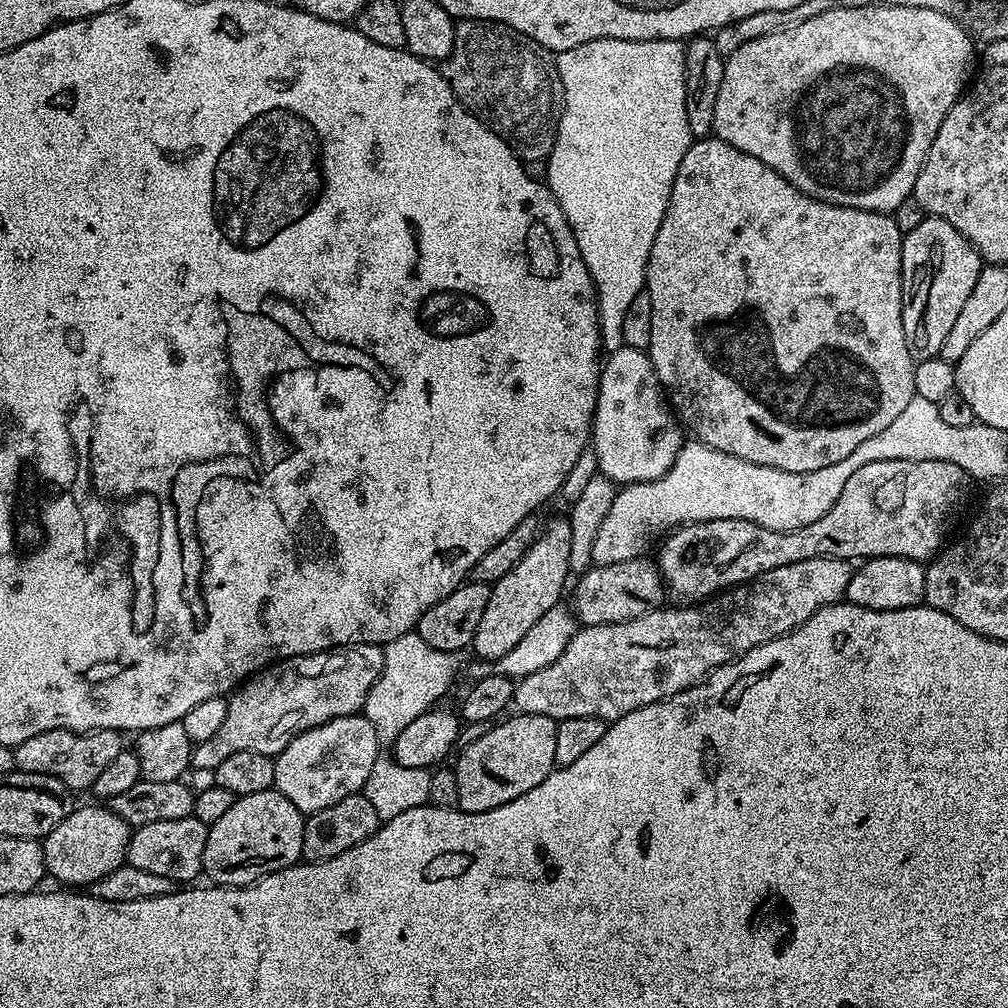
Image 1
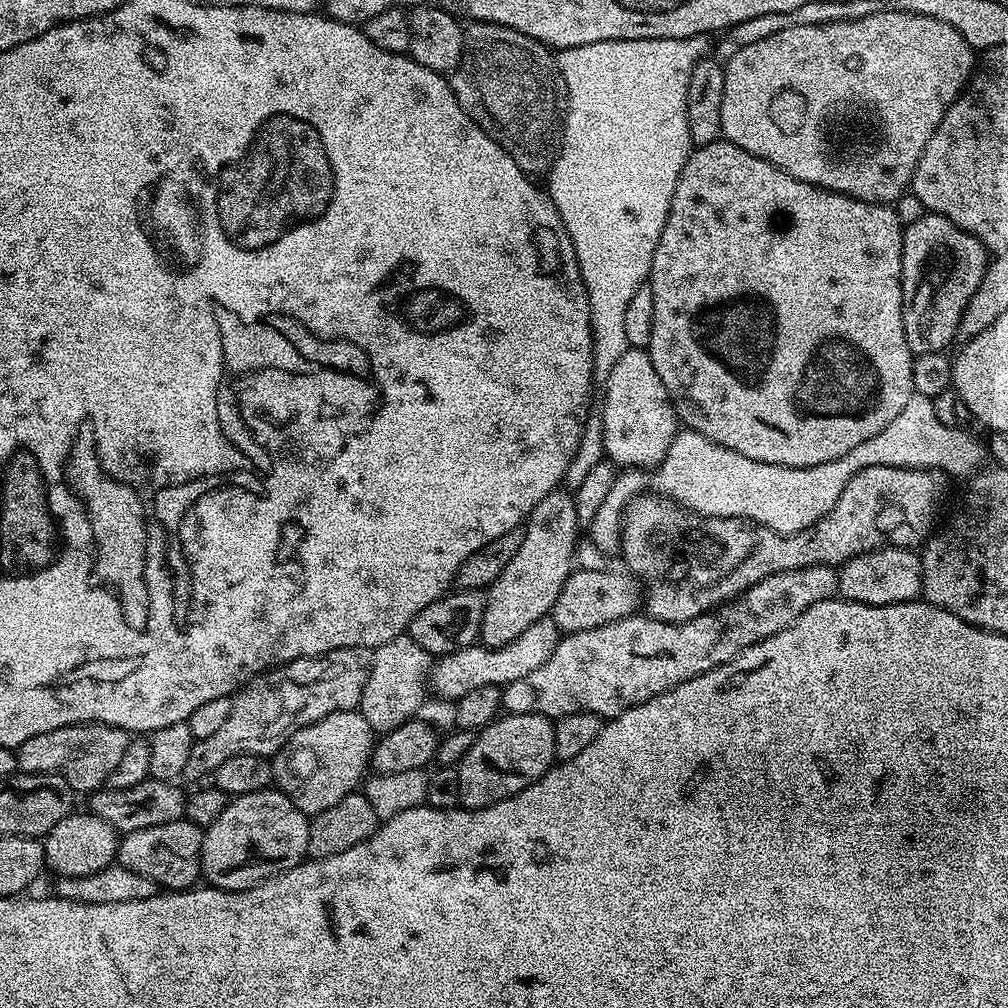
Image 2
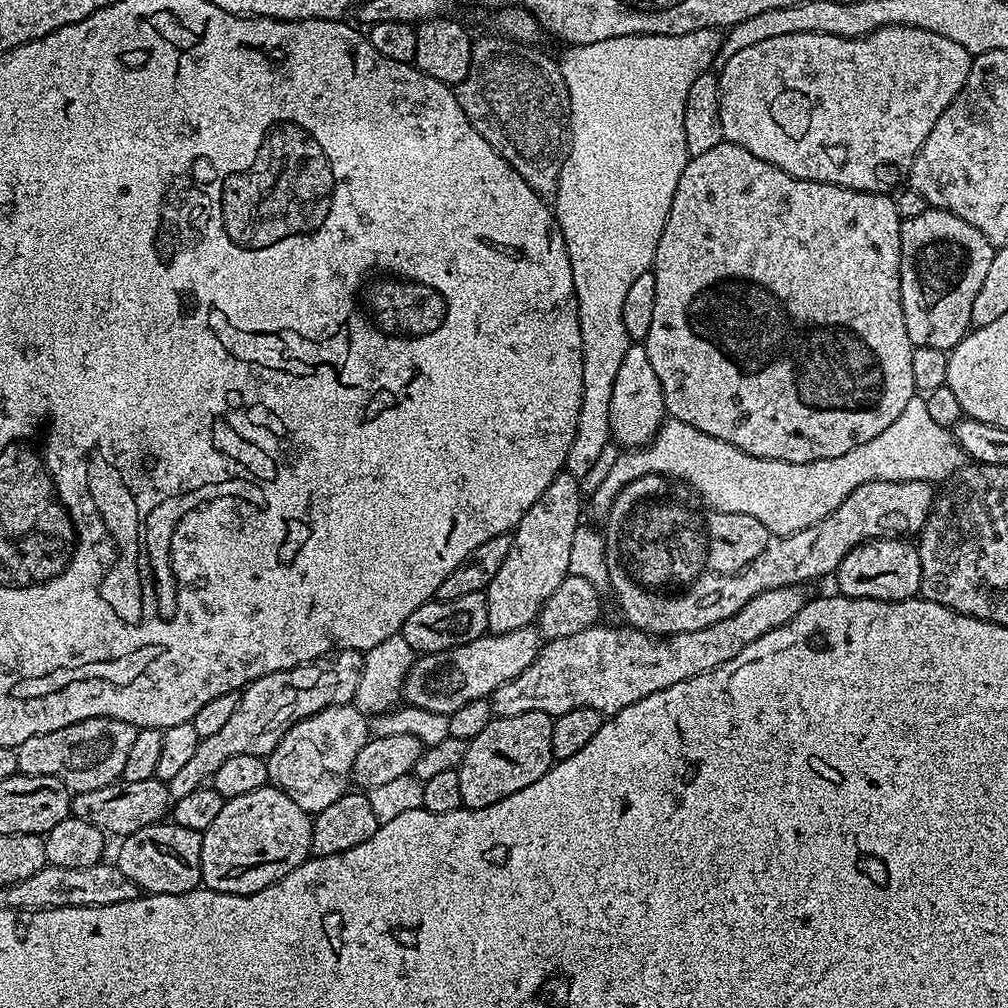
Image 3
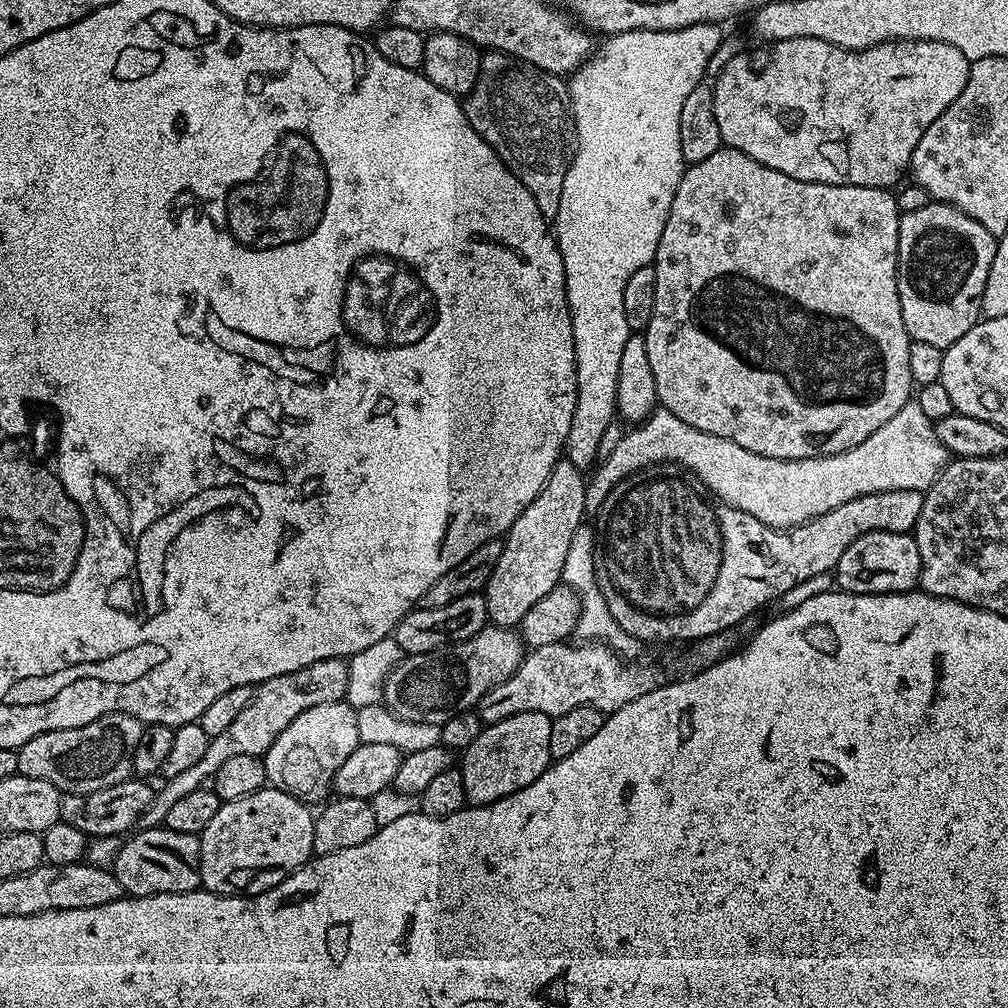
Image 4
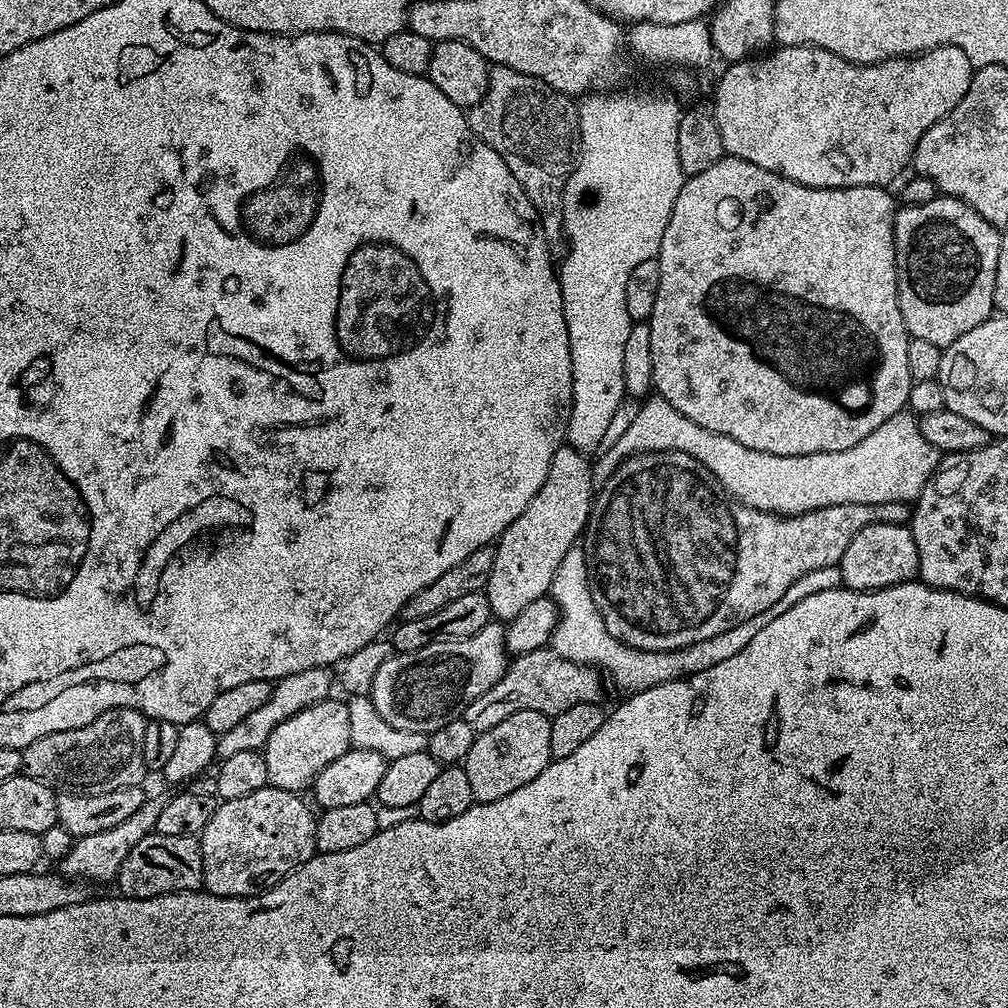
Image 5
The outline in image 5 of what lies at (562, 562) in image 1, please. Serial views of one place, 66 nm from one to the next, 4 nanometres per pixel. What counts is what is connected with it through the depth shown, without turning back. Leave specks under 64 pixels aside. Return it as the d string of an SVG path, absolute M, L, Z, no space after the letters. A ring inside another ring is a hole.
M561 446L554 454L554 458L550 458L550 470L546 482L542 482L542 490L538 490L538 494L534 494L534 498L530 498L530 506L526 506L526 510L522 510L522 514L518 514L518 518L514 518L514 522L510 522L510 526L500 535L499 540L495 541L494 547L496 557L494 558L494 566L492 572L488 575L488 586L486 595L490 602L490 610L493 617L497 621L507 622L518 618L518 614L522 614L522 610L526 610L526 606L530 606L530 602L538 602L538 598L548 596L552 590L552 579L554 574L558 574L558 566L562 566L562 558L566 558L566 550L570 550L570 546L574 546L581 539L579 536L585 535L586 529L590 524L592 514L592 501L594 499L594 485L592 483L592 464L589 457L585 453L579 452L577 448L571 446Z

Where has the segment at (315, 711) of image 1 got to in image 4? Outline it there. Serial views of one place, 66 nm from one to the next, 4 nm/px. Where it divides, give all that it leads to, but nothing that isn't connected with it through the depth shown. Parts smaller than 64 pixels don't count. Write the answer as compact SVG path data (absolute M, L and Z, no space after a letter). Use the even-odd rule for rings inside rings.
M326 658L322 662L314 662L302 670L294 670L290 674L278 674L278 678L270 678L264 681L253 691L252 701L222 730L222 734L211 737L206 746L206 754L202 754L190 770L183 774L174 774L163 781L164 789L157 791L152 797L150 806L146 808L139 822L140 828L158 828L163 825L170 806L178 802L178 798L198 790L202 778L208 774L216 774L230 758L237 754L250 754L251 756L263 757L270 750L274 738L302 714L302 710L310 710L310 706L322 706L322 702L338 702L344 700L348 694L348 660L344 658Z

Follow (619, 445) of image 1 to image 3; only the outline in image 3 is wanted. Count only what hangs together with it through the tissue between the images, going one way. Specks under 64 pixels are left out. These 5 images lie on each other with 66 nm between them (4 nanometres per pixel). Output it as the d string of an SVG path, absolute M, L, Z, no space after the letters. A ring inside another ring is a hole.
M633 343L626 350L626 358L622 358L622 366L618 366L618 375L614 378L614 391L610 394L612 440L625 449L650 444L665 419L662 386L658 382L658 374L654 374L650 354L646 354L643 343Z

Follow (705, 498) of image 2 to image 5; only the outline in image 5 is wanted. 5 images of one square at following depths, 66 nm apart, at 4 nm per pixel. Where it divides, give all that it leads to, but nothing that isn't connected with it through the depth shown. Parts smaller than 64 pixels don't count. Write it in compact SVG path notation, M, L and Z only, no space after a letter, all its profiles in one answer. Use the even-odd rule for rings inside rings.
M652 394L640 404L638 414L634 422L627 427L627 431L619 437L606 454L597 455L592 464L592 483L599 486L605 484L614 474L614 470L623 460L630 456L636 456L640 452L681 452L690 454L720 485L724 487L725 493L740 503L757 508L763 512L773 512L775 516L797 516L810 510L818 510L822 506L838 506L858 502L859 504L881 504L882 502L902 502L908 504L915 501L926 482L935 474L940 467L942 453L926 438L922 438L920 421L911 411L905 410L894 414L874 434L862 438L858 446L850 446L841 452L819 452L818 454L802 454L801 456L779 456L778 454L766 454L762 450L750 450L750 446L742 446L742 442L734 442L734 438L726 438L726 434L714 434L714 430L706 430L706 426L698 426L698 422L690 422L686 414L678 414L666 398Z

